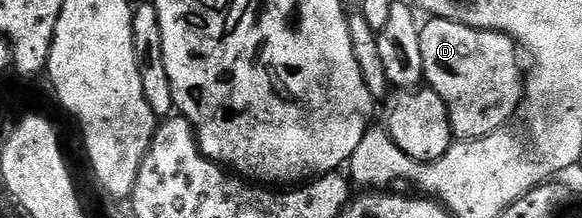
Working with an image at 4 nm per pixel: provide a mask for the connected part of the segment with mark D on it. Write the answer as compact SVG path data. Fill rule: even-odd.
M434 17L425 22L420 25L424 80L448 105L453 134L472 141L499 133L516 117L516 108L526 97L526 77L522 69L520 73L516 42L504 33L472 29L462 21Z

